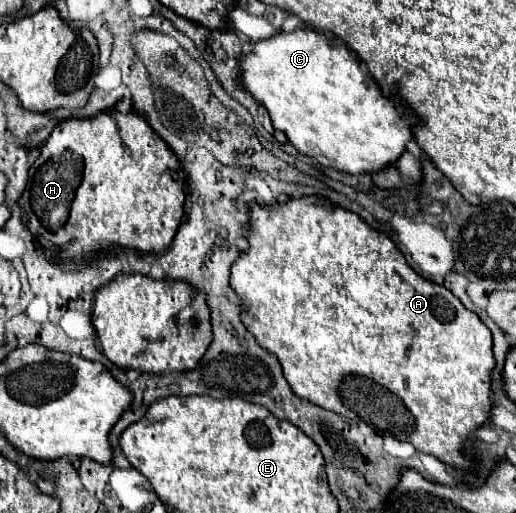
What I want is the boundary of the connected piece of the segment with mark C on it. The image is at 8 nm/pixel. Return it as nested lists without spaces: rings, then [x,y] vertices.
[[[295,30],[295,32],[279,32],[279,34],[271,36],[271,38],[267,38],[267,40],[259,40],[259,42],[253,44],[253,50],[241,58],[241,68],[243,68],[241,70],[243,86],[269,110],[271,120],[273,120],[273,126],[277,130],[283,130],[287,134],[289,142],[301,154],[315,158],[323,166],[331,166],[331,168],[341,170],[341,172],[347,172],[347,174],[355,174],[355,176],[357,174],[373,174],[375,170],[383,170],[383,166],[391,166],[391,162],[395,162],[395,158],[399,158],[399,154],[403,154],[407,142],[413,140],[413,128],[419,124],[419,118],[415,116],[415,112],[397,96],[395,90],[393,90],[393,98],[391,96],[385,96],[377,82],[371,77],[367,77],[367,74],[363,72],[361,62],[353,54],[353,50],[341,38],[331,36],[331,34],[325,34],[325,32],[317,32],[317,30]]]

